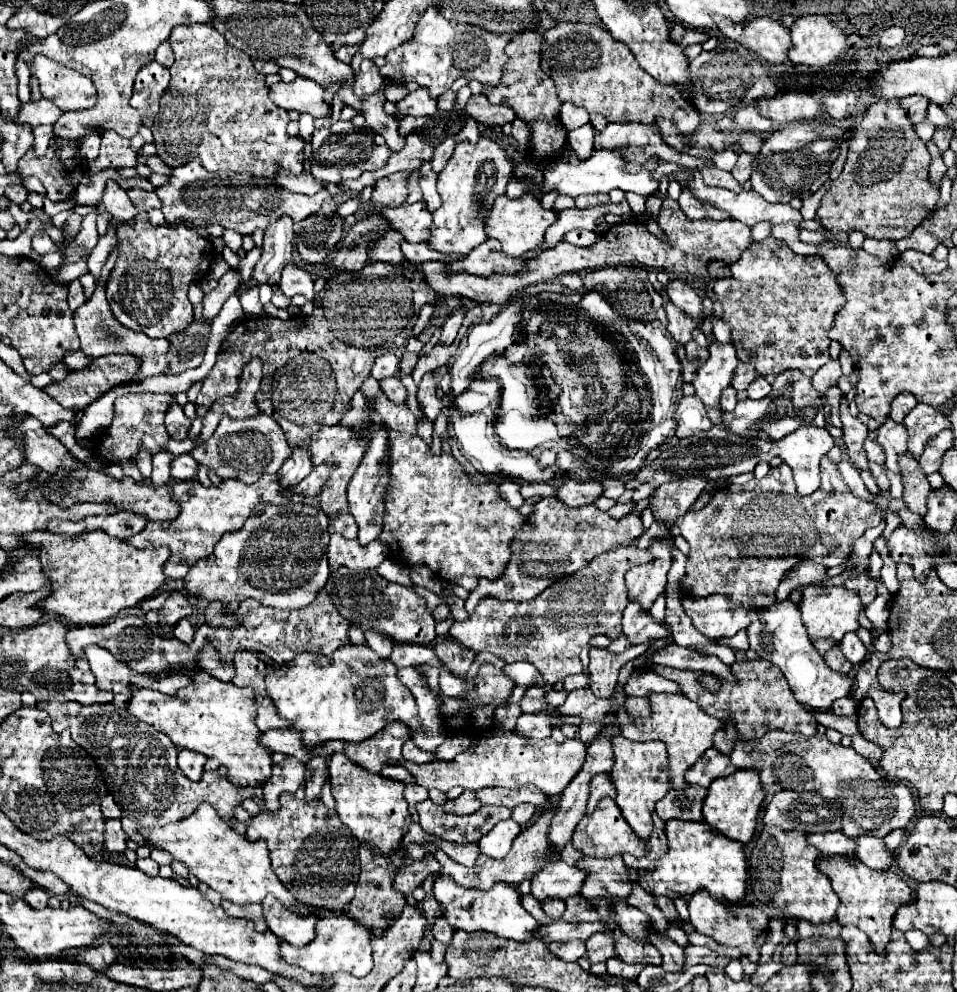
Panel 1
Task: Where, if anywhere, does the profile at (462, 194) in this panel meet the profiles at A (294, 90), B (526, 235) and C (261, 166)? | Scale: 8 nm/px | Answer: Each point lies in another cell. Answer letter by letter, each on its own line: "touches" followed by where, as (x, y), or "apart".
A: apart
B: touches (488, 215)
C: apart

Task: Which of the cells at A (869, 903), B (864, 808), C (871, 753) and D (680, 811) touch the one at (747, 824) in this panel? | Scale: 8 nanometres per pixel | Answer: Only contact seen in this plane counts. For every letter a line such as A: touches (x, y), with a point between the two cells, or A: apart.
A: apart
B: touches (753, 770)
C: apart
D: touches (702, 804)

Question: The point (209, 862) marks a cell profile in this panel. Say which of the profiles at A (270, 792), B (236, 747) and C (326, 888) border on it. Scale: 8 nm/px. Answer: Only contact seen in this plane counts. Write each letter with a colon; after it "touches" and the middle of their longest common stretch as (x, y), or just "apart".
A: apart
B: apart
C: touches (281, 880)

